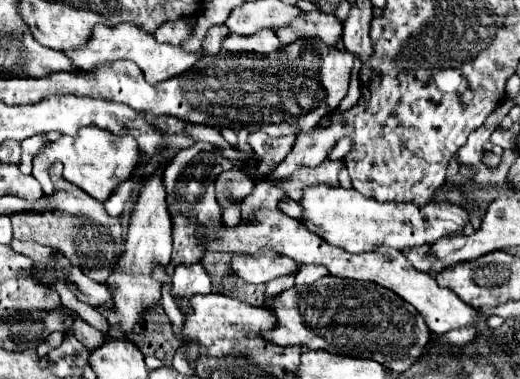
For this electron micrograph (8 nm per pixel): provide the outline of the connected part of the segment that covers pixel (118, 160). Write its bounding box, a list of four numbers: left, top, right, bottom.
[33,126,141,202]

